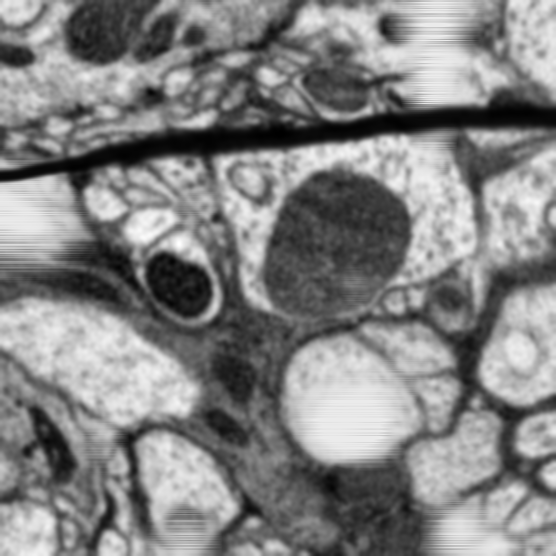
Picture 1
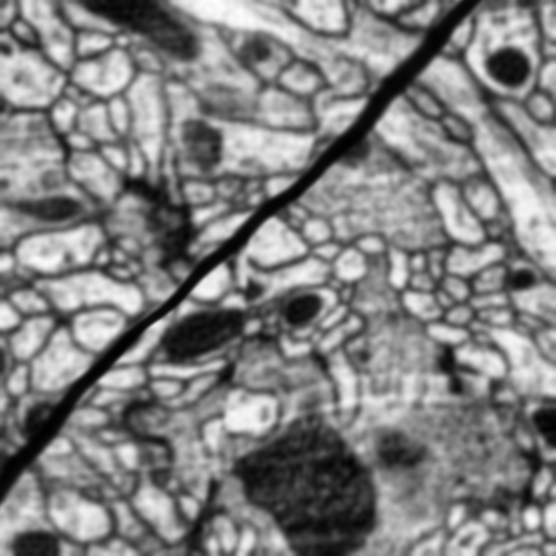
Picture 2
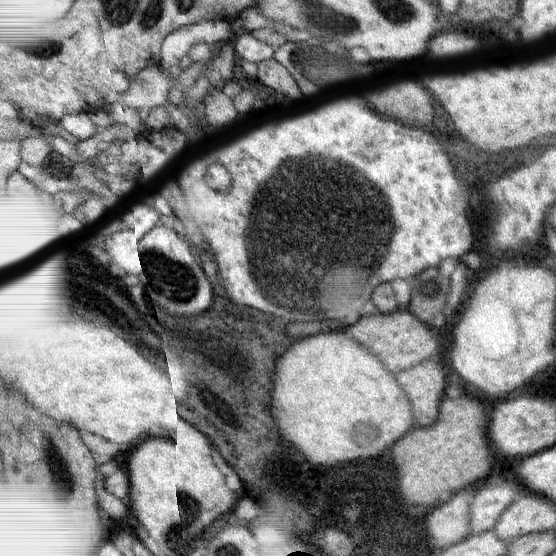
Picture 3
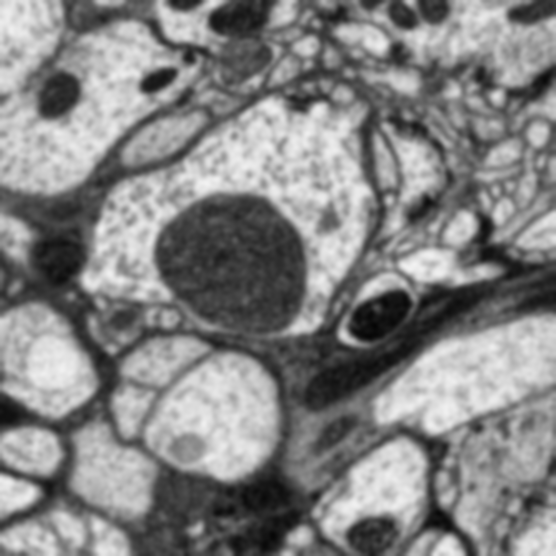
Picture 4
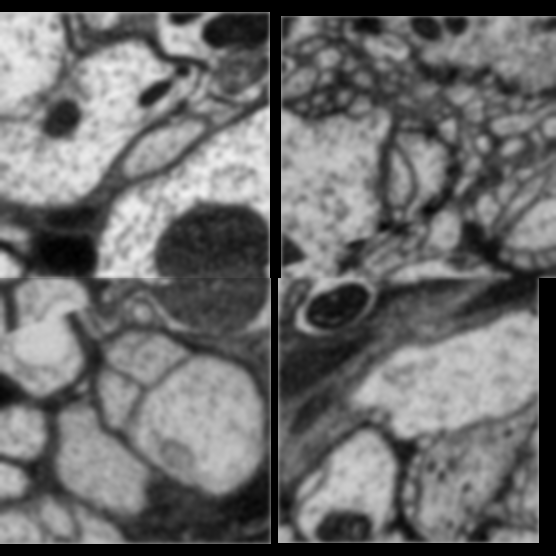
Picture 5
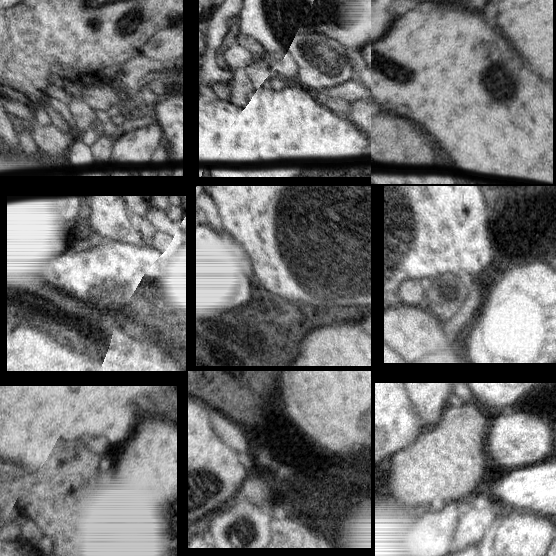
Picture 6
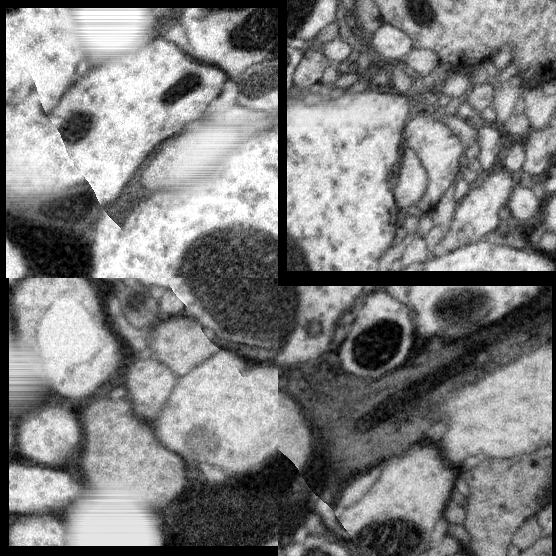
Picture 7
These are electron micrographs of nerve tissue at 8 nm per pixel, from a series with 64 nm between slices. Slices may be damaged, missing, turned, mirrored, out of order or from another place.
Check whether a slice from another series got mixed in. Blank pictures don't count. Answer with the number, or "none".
2

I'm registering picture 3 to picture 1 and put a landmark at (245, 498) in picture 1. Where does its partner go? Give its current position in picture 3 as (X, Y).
(241, 488)

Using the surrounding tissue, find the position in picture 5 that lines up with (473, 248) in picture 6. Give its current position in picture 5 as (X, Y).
(112, 277)

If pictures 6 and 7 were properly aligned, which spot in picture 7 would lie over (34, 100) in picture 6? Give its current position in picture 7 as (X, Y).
(524, 84)

